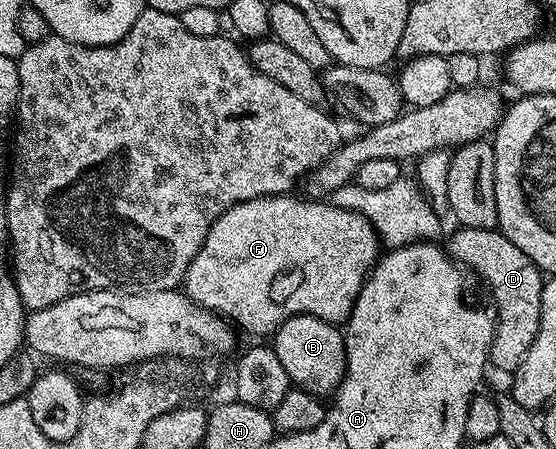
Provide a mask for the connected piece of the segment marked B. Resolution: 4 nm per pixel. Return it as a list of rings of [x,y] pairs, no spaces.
[[[292,316],[281,328],[276,329],[274,347],[278,362],[282,362],[289,381],[295,387],[321,398],[331,397],[339,388],[344,377],[346,354],[344,334],[337,325],[313,316]]]

